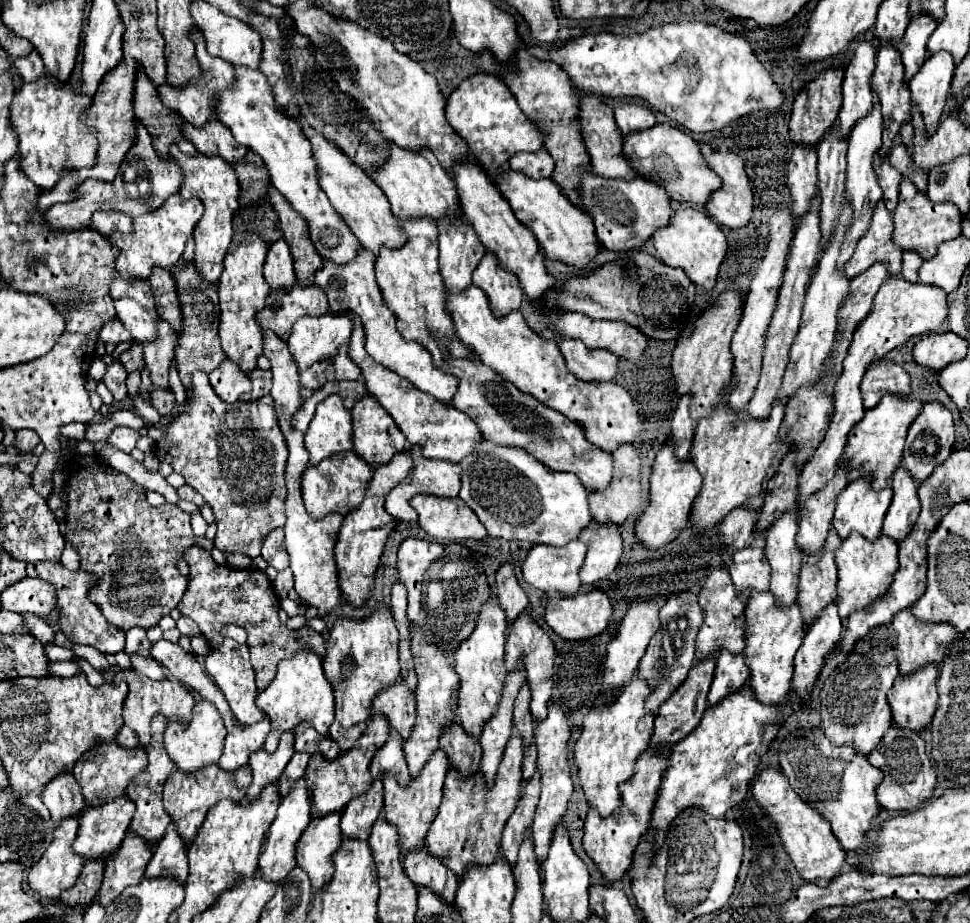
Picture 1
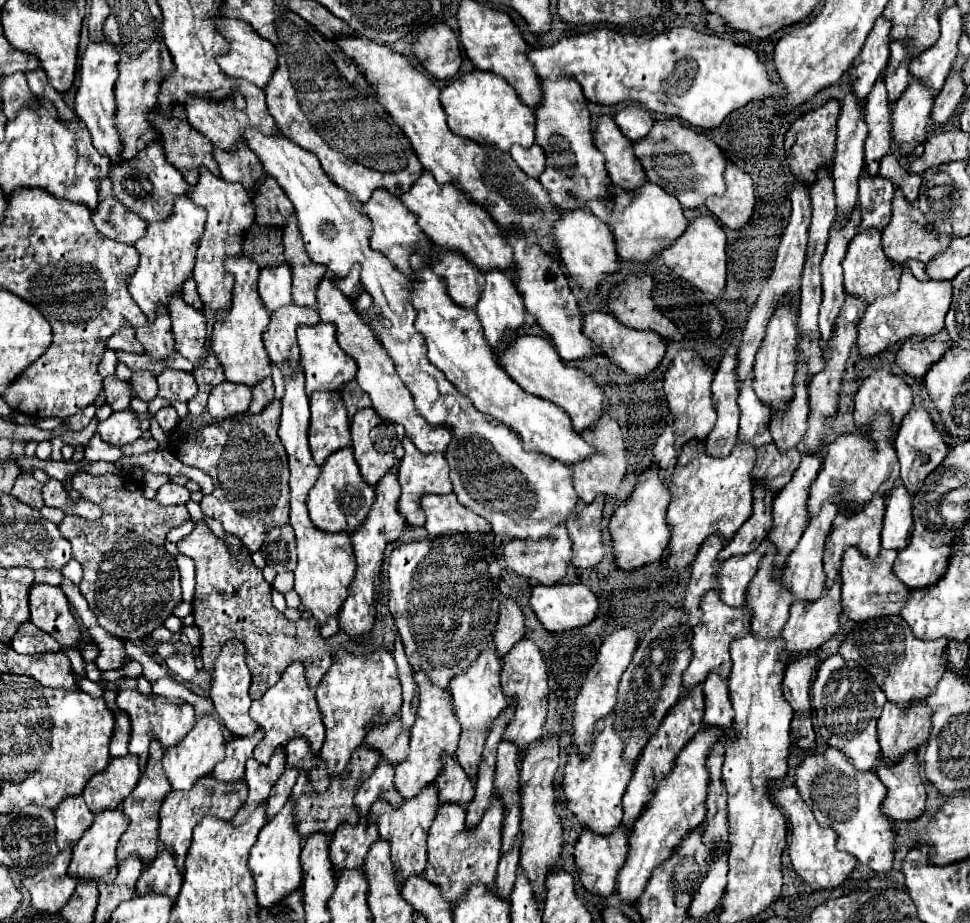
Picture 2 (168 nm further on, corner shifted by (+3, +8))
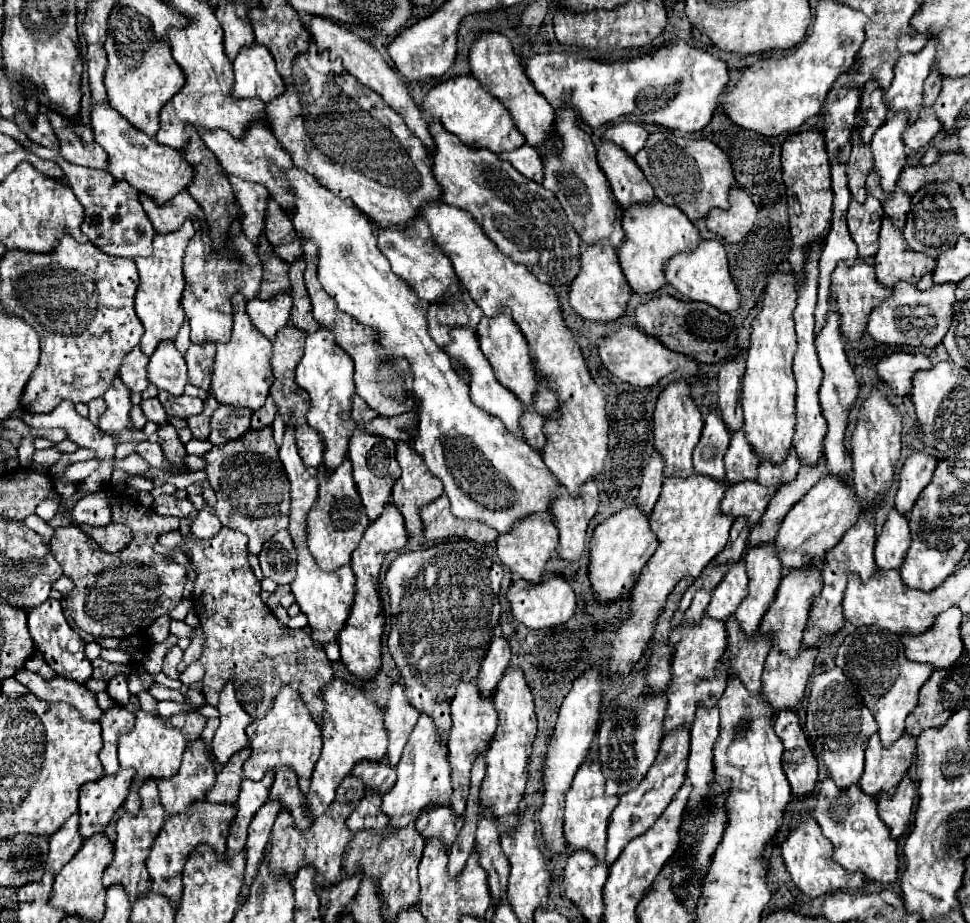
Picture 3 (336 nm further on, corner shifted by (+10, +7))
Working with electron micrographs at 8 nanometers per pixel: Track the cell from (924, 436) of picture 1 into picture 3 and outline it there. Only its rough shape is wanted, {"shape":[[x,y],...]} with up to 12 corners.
{"shape":[[924,452],[906,458],[896,510],[906,516],[928,486],[936,458]]}

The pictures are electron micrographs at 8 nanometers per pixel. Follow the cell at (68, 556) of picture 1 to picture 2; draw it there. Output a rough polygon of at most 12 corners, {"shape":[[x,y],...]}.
{"shape":[[75,559],[61,569],[73,583],[81,581],[81,565]]}

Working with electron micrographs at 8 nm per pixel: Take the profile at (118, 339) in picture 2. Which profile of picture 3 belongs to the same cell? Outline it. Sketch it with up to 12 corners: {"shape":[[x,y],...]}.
{"shape":[[136,346],[122,360],[118,376],[132,392],[148,386],[148,356]]}

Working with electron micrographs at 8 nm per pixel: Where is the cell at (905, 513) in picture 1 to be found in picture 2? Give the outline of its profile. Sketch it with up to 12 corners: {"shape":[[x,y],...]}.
{"shape":[[891,489],[881,531],[883,549],[903,549],[913,529],[911,495]]}

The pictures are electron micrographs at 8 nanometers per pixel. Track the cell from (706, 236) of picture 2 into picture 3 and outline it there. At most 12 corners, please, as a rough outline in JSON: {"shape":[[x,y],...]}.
{"shape":[[702,240],[676,254],[666,280],[692,302],[740,306],[726,250]]}

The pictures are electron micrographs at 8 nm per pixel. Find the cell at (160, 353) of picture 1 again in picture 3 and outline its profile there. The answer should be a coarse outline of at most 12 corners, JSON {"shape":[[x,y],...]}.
{"shape":[[160,392],[168,416],[190,418],[202,412],[202,400]]}

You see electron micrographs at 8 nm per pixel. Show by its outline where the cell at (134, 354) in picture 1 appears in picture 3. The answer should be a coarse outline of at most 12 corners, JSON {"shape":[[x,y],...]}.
{"shape":[[158,398],[142,400],[146,418],[158,426],[168,422]]}

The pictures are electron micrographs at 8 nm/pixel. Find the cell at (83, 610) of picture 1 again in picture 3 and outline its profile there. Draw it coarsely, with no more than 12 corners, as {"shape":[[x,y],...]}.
{"shape":[[122,674],[108,682],[108,696],[126,706],[130,692]]}

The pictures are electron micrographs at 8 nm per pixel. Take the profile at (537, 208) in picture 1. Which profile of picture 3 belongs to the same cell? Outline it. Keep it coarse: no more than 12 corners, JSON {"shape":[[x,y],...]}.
{"shape":[[610,246],[582,248],[570,306],[614,322],[632,294]]}

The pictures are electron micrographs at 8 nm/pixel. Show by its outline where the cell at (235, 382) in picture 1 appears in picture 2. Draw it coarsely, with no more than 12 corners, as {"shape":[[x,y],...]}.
{"shape":[[231,381],[213,385],[207,411],[221,421],[249,409],[251,387]]}

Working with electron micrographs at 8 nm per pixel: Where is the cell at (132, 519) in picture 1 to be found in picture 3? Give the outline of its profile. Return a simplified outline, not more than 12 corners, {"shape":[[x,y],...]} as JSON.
{"shape":[[126,498],[118,554],[80,528],[50,544],[66,606],[94,638],[128,638],[178,606],[186,568],[154,552],[172,530]]}

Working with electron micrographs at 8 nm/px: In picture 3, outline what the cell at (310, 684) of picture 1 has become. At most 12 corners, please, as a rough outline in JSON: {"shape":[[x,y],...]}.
{"shape":[[282,686],[246,728],[244,778],[288,766],[308,794],[322,734],[298,692]]}

